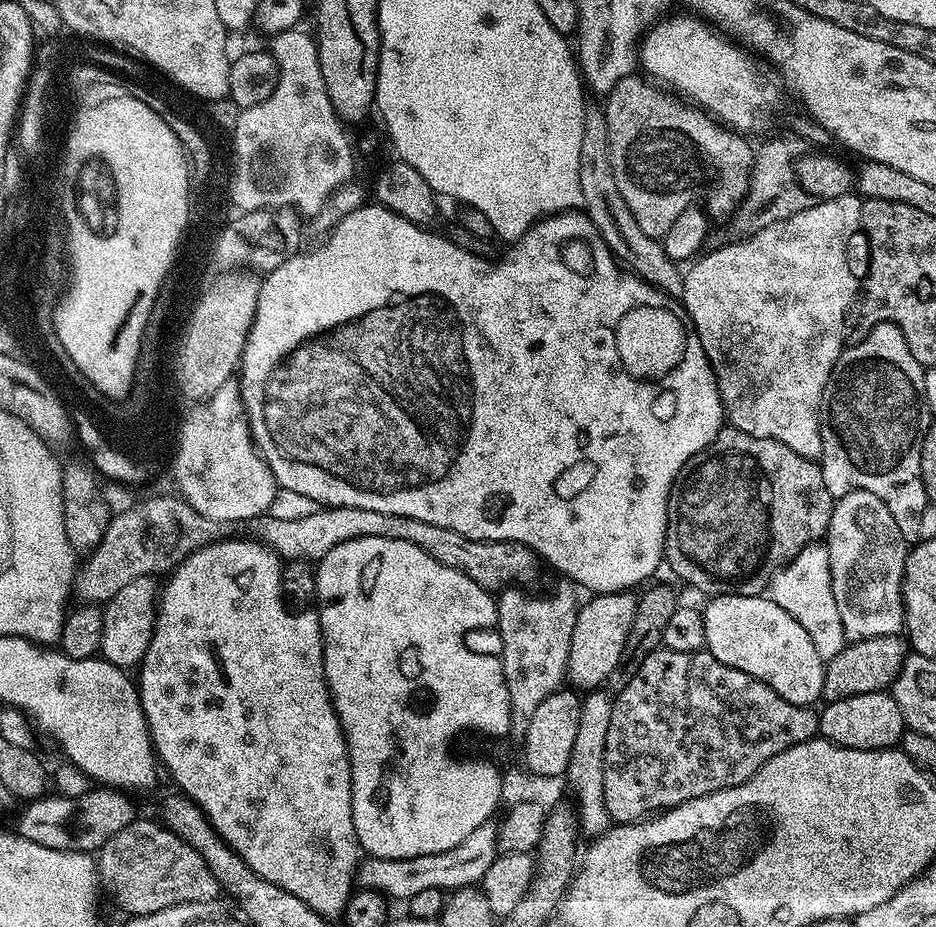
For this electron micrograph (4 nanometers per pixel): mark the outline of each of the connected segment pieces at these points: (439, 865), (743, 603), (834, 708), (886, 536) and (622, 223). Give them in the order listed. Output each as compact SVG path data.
M489 822L478 826L478 830L474 830L474 834L466 837L457 848L445 852L401 860L365 859L358 868L358 884L361 889L383 894L385 897L393 896L400 902L406 902L422 890L455 890L479 885L497 855L496 824Z
M716 594L711 597L708 605L703 605L704 643L706 651L714 654L718 662L726 666L734 666L774 689L786 702L795 704L815 705L824 695L824 666L826 661L814 650L814 642L810 642L810 634L775 604L767 595L734 596L731 594Z
M887 691L854 694L841 700L829 700L819 709L819 735L843 748L878 750L896 748L906 731L902 710Z
M854 490L832 505L826 533L834 602L842 614L845 641L900 636L904 626L904 567L910 551L898 522L874 494Z
M585 107L584 133L582 134L582 154L578 157L578 186L582 186L582 210L594 222L598 234L602 237L604 245L610 249L613 256L632 275L645 280L662 292L667 292L669 297L680 298L684 294L684 278L681 269L664 253L663 243L657 237L642 234L642 226L634 222L634 214L630 214L630 206L626 206L626 198L622 198L618 190L618 182L614 178L614 166L610 166L610 130L604 117L603 107Z

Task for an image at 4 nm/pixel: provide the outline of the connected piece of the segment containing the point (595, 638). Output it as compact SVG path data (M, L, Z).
M631 591L605 592L591 597L589 604L581 603L576 614L574 634L570 638L567 679L577 684L577 689L596 690L620 664L624 648L629 647L628 636L636 622L637 597Z

